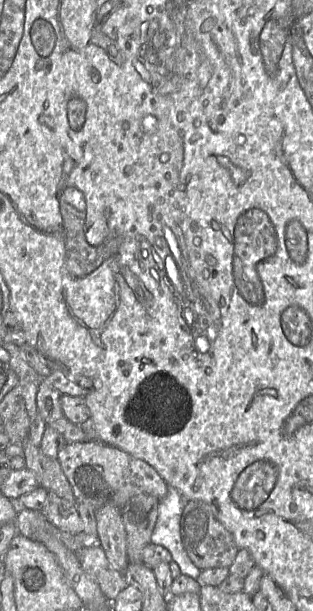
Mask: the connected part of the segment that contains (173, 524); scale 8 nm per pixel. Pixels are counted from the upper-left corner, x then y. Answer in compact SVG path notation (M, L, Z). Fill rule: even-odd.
M168 486L166 496L159 501L158 517L151 535L153 544L162 545L170 551L181 573L197 579L201 570L190 560L182 543L180 520L184 507L184 499L180 492Z

